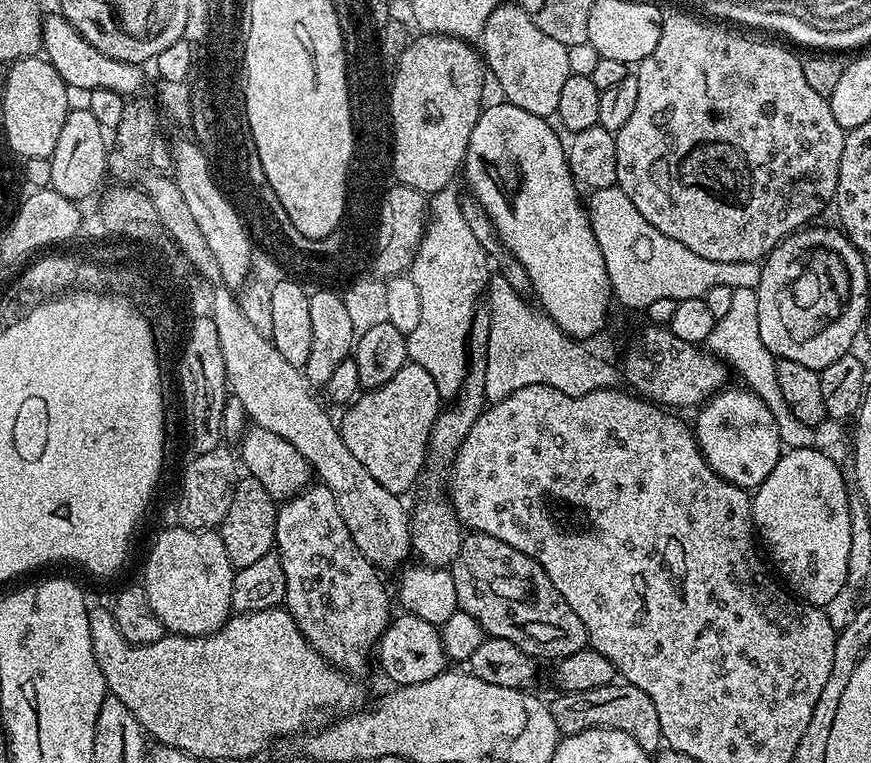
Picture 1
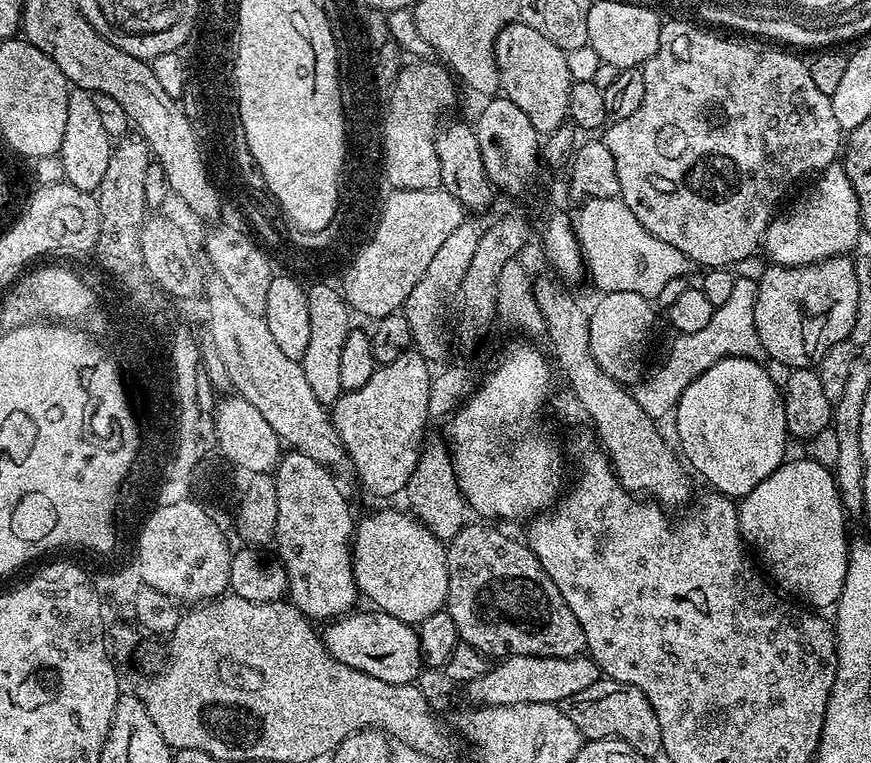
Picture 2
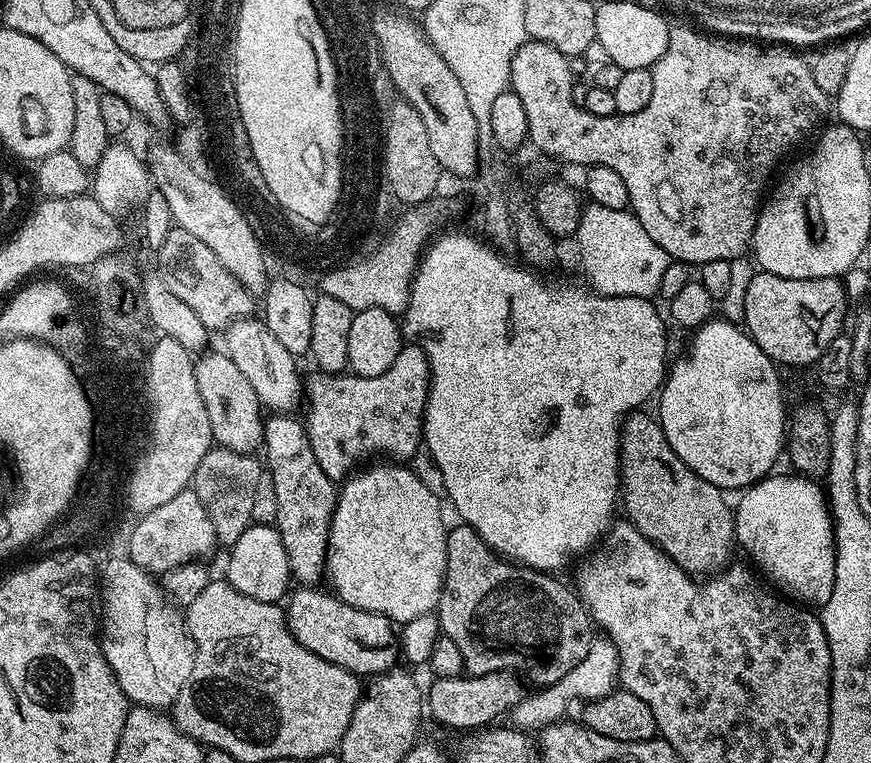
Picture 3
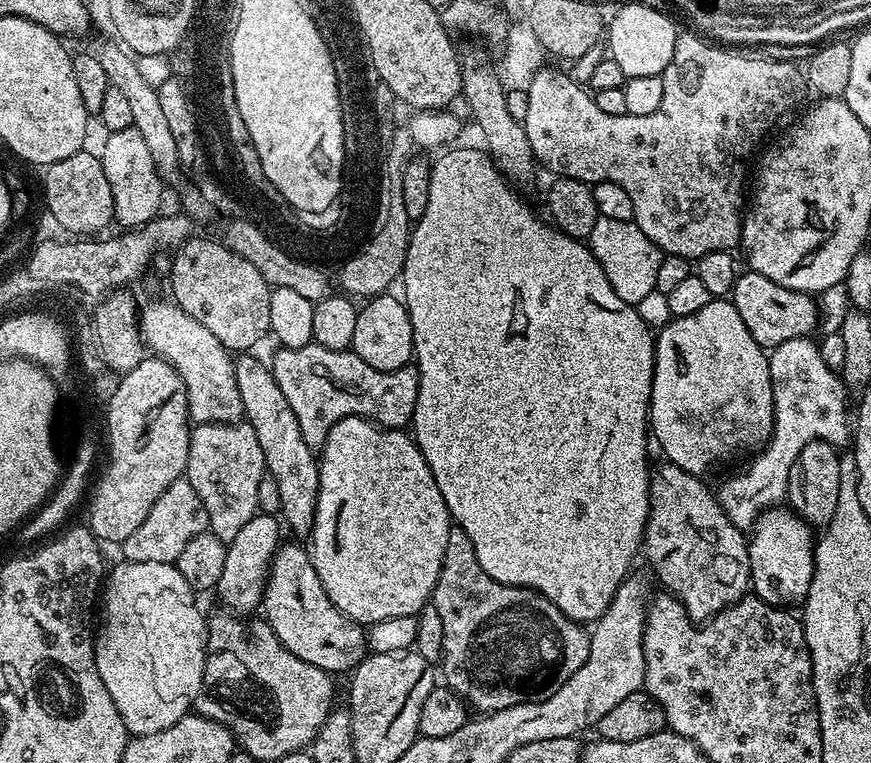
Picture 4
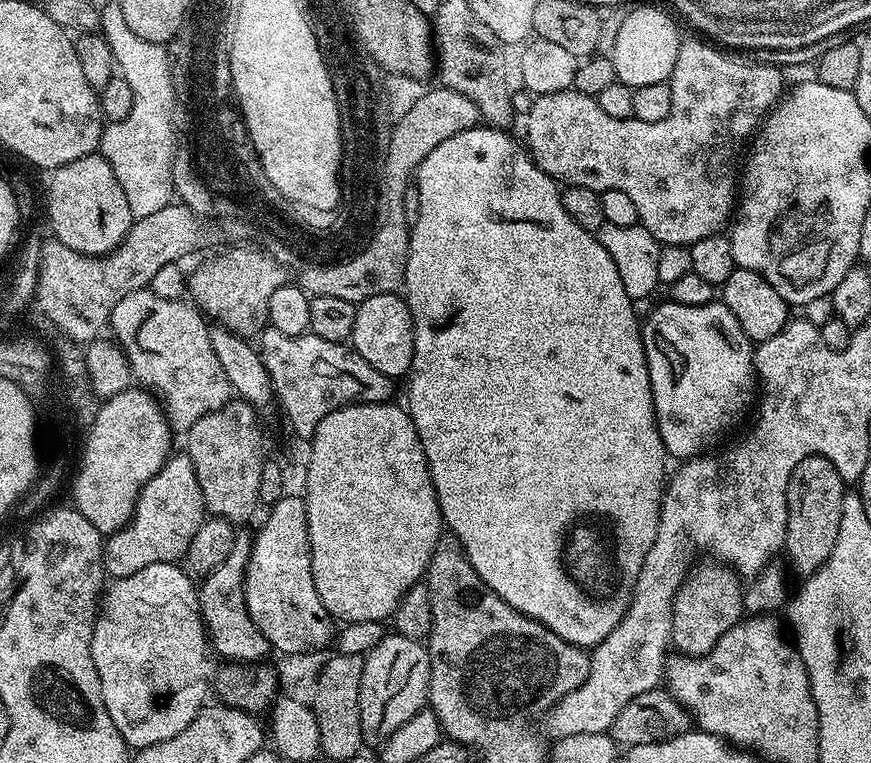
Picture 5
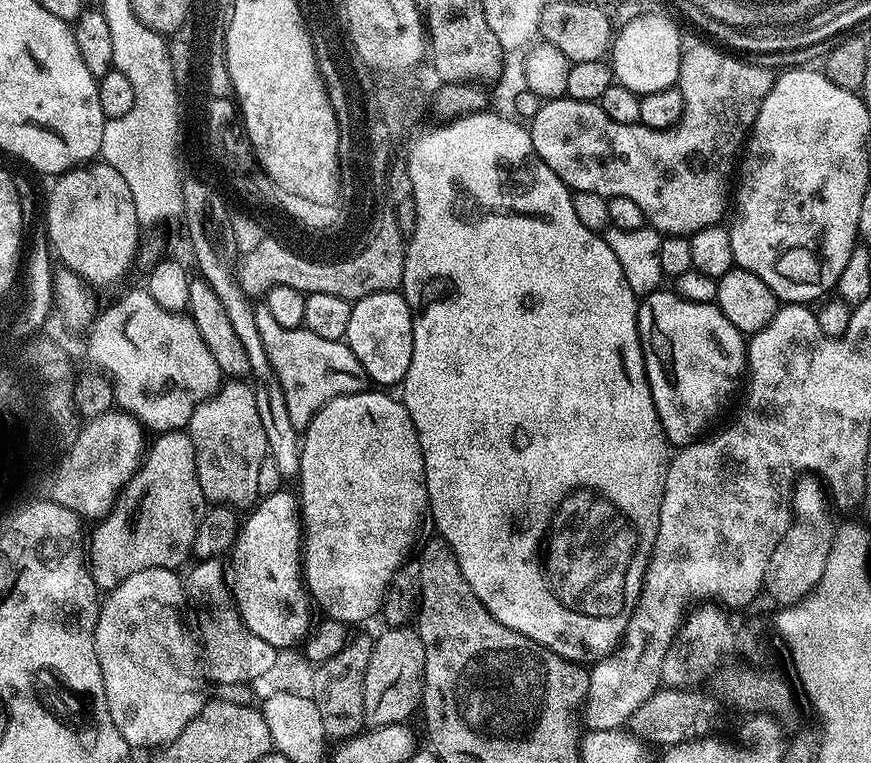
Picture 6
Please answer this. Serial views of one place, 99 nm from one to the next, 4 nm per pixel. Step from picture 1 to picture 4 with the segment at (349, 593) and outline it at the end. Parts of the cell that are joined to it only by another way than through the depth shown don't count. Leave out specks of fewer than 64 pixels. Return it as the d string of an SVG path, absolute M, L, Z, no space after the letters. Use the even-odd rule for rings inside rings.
M240 354L234 360L234 378L238 378L238 395L242 397L243 419L254 430L262 445L262 458L267 475L278 482L278 495L282 498L279 515L292 532L307 537L316 522L316 499L320 466L317 453L302 439L298 418L290 410L290 402L282 394L282 386L274 378L271 367L256 354Z

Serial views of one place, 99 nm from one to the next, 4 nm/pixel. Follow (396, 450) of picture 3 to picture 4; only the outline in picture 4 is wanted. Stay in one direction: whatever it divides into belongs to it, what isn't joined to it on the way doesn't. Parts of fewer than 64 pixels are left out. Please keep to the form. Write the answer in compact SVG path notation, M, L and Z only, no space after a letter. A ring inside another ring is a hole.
M315 342L301 348L280 346L275 350L276 357L270 360L270 367L278 386L282 386L286 402L290 402L290 410L294 410L294 418L298 418L298 427L302 430L306 446L314 450L323 448L330 430L343 416L361 416L363 420L373 420L383 428L404 430L411 425L414 406L418 402L418 370L415 366L389 372L374 370L374 366L366 366L366 362L362 362L362 358L358 358L354 351L326 350L326 346Z

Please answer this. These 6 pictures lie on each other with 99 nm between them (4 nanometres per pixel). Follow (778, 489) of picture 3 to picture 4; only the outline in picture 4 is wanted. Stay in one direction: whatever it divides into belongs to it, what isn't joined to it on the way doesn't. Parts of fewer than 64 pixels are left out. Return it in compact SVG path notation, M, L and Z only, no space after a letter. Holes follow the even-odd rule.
M777 506L761 512L750 532L748 553L750 554L750 570L752 571L751 591L767 604L792 606L792 603L803 601L810 590L810 582L816 569L813 529L805 524L801 516L796 515L788 506Z

